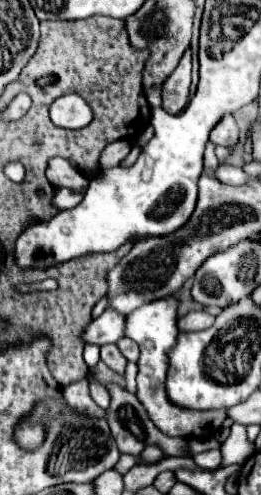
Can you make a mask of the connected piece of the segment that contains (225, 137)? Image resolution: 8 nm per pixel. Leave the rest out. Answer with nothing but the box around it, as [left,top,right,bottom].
[211,115,239,149]

